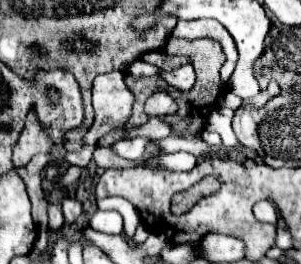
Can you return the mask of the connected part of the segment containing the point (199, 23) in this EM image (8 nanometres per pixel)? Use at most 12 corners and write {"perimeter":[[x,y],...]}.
{"perimeter":[[214,19],[180,20],[170,35],[217,40],[225,48],[223,84],[237,64],[231,34]]}

